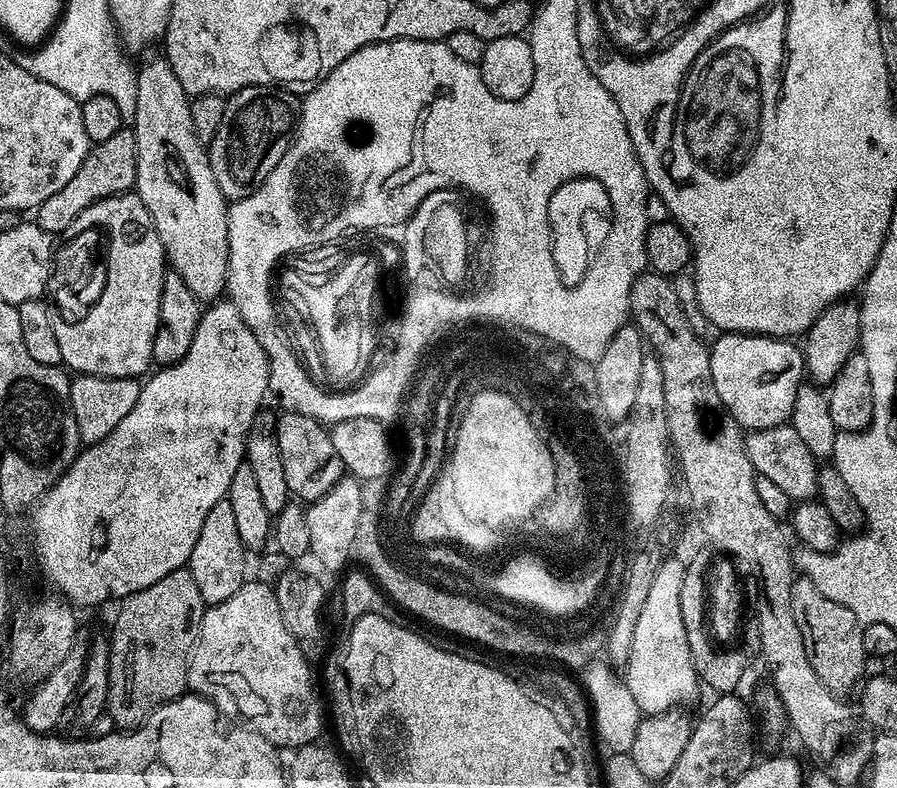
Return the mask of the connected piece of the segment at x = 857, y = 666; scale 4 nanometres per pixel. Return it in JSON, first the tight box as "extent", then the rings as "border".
{"extent":[792,576,866,694],"border":[[[805,576],[793,579],[792,609],[802,630],[802,642],[806,646],[810,666],[814,666],[814,674],[822,678],[831,692],[845,694],[852,687],[855,689],[865,675],[866,653],[862,642],[864,630],[860,620],[850,610],[846,610],[846,606],[838,606],[838,602],[826,598],[826,594],[822,594],[822,590],[818,590],[818,586],[814,586],[814,582]]]}

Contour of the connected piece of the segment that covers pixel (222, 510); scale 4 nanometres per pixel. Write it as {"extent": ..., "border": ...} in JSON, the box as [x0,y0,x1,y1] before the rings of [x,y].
{"extent":[186,498,246,605],"border":[[[227,498],[218,502],[210,514],[206,514],[206,522],[202,522],[202,531],[198,533],[198,542],[194,542],[194,550],[186,565],[188,572],[194,574],[194,582],[198,586],[198,594],[202,594],[205,605],[224,604],[226,598],[233,596],[246,582],[244,576],[244,555],[246,549],[242,538],[238,538],[238,525],[234,519],[234,510]]]}

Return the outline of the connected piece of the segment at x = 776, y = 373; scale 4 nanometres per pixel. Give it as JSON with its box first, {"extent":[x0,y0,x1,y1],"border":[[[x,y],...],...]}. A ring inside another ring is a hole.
{"extent":[710,332,806,430],"border":[[[726,332],[717,335],[716,341],[710,344],[710,374],[714,374],[714,386],[718,390],[718,398],[723,402],[724,409],[736,419],[737,424],[744,430],[759,430],[762,428],[773,428],[779,424],[785,423],[792,415],[792,407],[794,406],[794,398],[798,394],[802,381],[806,376],[804,367],[804,354],[799,347],[796,348],[791,339],[781,338],[779,336],[755,336],[749,332]]]}

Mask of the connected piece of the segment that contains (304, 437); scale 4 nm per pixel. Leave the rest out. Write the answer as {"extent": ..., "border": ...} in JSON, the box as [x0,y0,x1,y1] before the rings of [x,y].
{"extent":[276,412,346,502],"border":[[[284,412],[276,422],[278,450],[282,454],[282,470],[286,473],[286,486],[297,501],[311,502],[322,498],[346,473],[338,450],[334,450],[332,433],[319,420],[306,414]]]}

